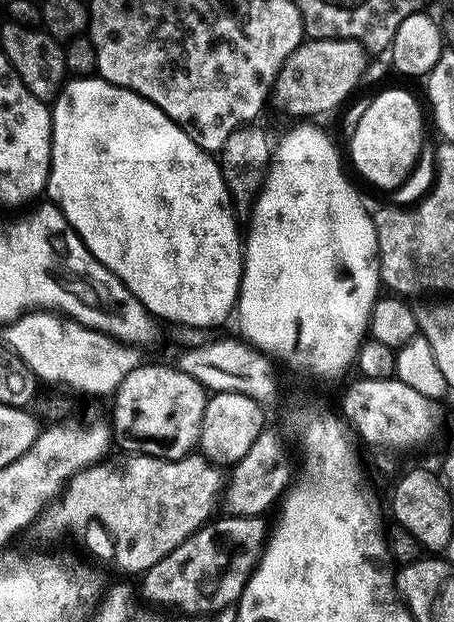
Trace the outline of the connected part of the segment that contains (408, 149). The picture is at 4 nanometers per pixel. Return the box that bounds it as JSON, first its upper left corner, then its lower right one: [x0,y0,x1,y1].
[348,88,422,188]

